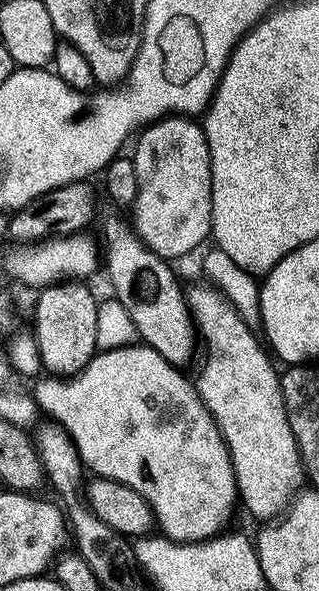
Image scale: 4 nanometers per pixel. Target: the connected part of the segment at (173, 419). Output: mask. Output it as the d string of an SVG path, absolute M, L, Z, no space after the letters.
M132 345L99 351L85 369L70 377L40 378L40 383L33 388L33 396L38 410L69 433L88 472L137 489L149 501L158 530L178 543L191 543L211 539L227 527L235 503L237 507L237 492L235 470L223 435L201 401L194 382L183 374L152 347Z

